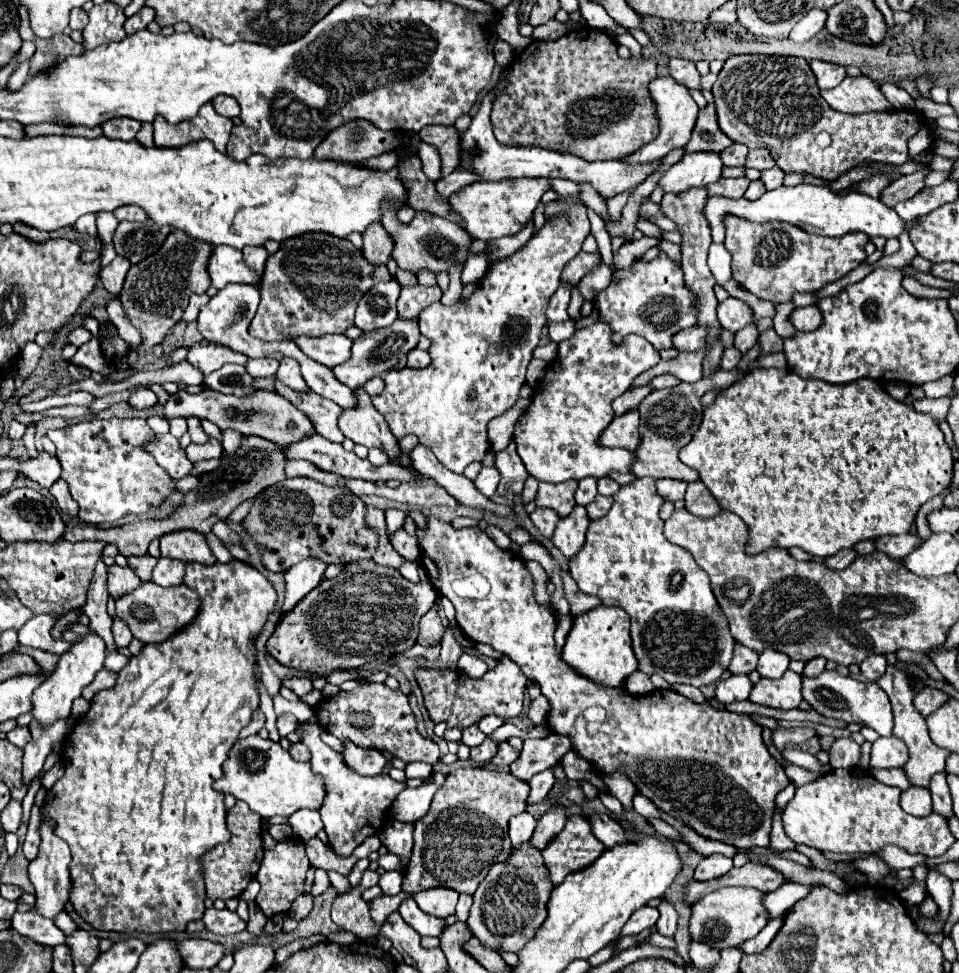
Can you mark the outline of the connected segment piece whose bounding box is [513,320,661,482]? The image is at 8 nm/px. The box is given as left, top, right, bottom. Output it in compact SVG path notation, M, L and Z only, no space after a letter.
M597 320L587 328L579 328L569 340L563 340L559 344L555 362L549 364L533 396L531 406L515 424L513 438L527 472L537 480L545 480L545 482L583 480L587 476L599 480L609 476L609 472L631 472L631 464L635 464L635 452L613 454L609 452L609 448L603 448L599 444L599 436L615 418L611 408L613 398L627 392L633 378L653 368L659 360L661 360L659 352L651 344L647 344L647 340L643 340L641 336L625 336L619 344L611 342L611 324L603 324L603 320Z

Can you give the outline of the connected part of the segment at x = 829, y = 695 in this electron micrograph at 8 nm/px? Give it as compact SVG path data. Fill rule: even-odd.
M825 670L817 678L803 676L803 698L817 710L821 716L837 718L843 722L857 722L861 726L873 728L879 736L893 736L893 712L887 694L879 688L877 682L841 676L835 670Z

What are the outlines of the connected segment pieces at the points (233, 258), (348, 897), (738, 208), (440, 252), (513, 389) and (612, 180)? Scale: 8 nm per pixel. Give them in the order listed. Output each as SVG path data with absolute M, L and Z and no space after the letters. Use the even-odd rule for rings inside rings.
M227 246L213 248L207 270L209 270L209 278L217 290L225 288L231 282L255 284L259 280L259 276L251 268L245 266L241 252L235 248L227 248Z
M353 888L351 892L339 894L333 902L331 908L331 920L347 930L353 932L355 936L359 936L361 940L365 938L376 938L379 934L380 926L375 926L375 923L370 917L370 906L361 898L361 894L357 896L357 888ZM339 906L347 912L339 912Z
M799 184L799 186L779 186L771 192L765 192L759 200L747 200L747 198L725 198L725 196L713 196L707 200L705 216L711 224L711 236L713 242L725 240L725 228L723 228L723 216L735 214L741 218L747 218L751 222L767 222L767 220L783 220L789 224L795 224L811 234L817 236L843 236L847 232L865 232L869 238L883 236L883 238L897 238L905 230L905 222L901 216L885 206L883 202L863 196L861 192L847 192L847 196L839 198L831 192L829 186L813 186L813 184Z
M387 200L387 202L383 202L383 220L381 220L381 224L385 226L385 230L393 238L391 256L395 258L399 268L409 270L413 274L423 270L423 268L429 268L437 274L439 270L447 270L453 262L465 262L467 256L469 256L467 246L469 246L471 238L467 236L467 232L463 232L463 228L459 224L451 222L451 220L431 216L431 212L417 212L415 218L409 224L403 224L397 218L395 202Z
M583 202L571 204L565 214L545 222L545 226L537 230L531 240L515 254L495 260L467 300L457 300L453 306L435 302L431 308L425 308L419 314L421 334L431 340L431 364L421 370L403 368L387 372L385 392L373 398L375 408L383 414L397 440L405 438L407 434L415 434L419 444L433 450L437 460L457 474L461 474L467 464L475 460L481 462L485 458L489 452L487 424L517 402L519 390L525 384L527 364L539 344L541 330L547 324L545 312L549 298L561 284L561 272L565 264L581 252L583 240L591 230L587 210L587 204Z
M509 64L503 66L503 72L499 76L499 82L493 90L487 92L487 96L481 102L479 112L473 116L471 126L467 128L467 132L463 132L461 140L459 140L459 148L461 152L467 152L471 158L471 172L475 176L479 176L481 180L505 180L505 178L569 178L573 182L591 182L593 188L603 196L603 198L611 198L615 194L621 194L637 184L641 184L657 166L655 164L639 164L639 166L627 166L619 160L611 160L611 162L587 162L581 160L573 154L559 154L553 150L543 150L543 148L509 148L503 146L495 140L493 130L491 130L491 104L495 100L495 94L503 92L503 88L507 88L507 74L509 74Z

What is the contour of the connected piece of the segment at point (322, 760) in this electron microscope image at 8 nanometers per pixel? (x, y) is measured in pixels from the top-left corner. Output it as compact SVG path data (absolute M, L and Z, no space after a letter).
M315 716L309 718L307 722L301 722L299 732L303 738L301 742L311 752L313 772L321 774L327 784L327 796L323 800L323 806L319 808L319 814L323 818L325 832L329 836L329 844L339 856L351 856L351 852L367 836L377 834L383 828L383 824L389 816L389 806L397 798L397 794L405 788L405 784L391 780L389 774L379 774L379 776L367 778L367 776L359 776L353 770L349 770L343 762L343 756L321 740L321 734L325 732L325 728L315 720Z

